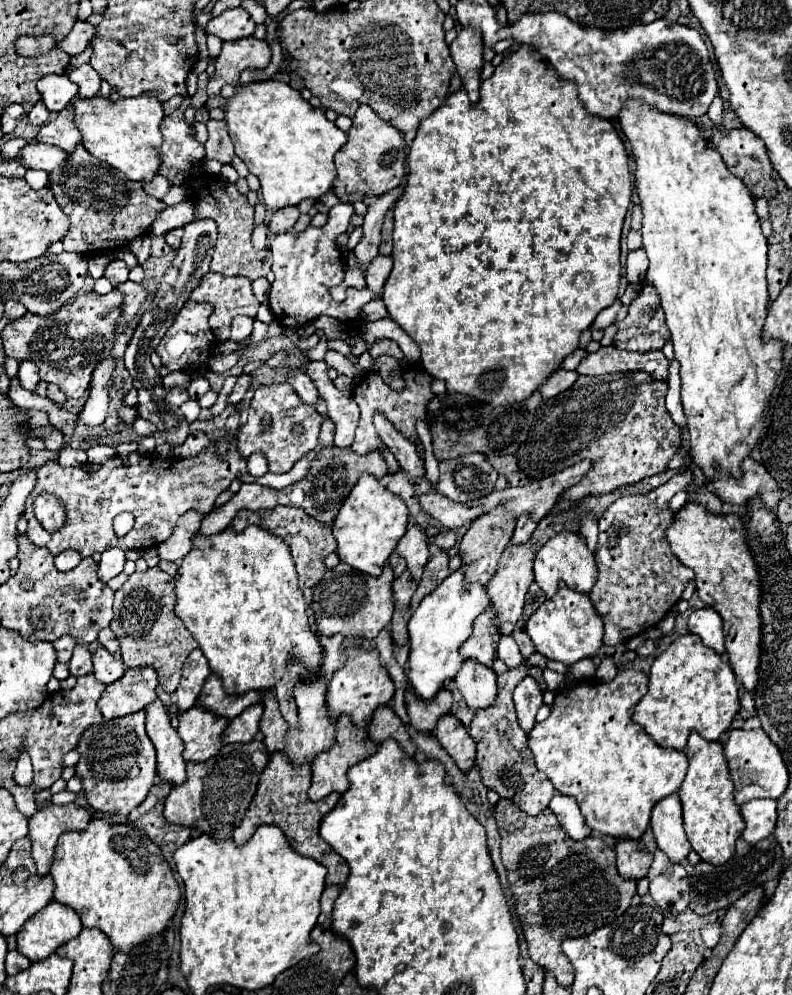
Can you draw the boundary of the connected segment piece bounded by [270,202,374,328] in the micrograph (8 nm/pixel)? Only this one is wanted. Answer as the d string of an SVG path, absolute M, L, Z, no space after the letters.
M338 202L336 206L330 208L326 226L322 226L322 228L308 226L296 238L294 238L294 232L278 234L270 242L270 252L274 258L274 264L272 264L274 282L272 282L272 290L270 290L270 308L282 326L300 328L306 322L312 322L314 318L318 318L322 314L332 316L340 322L352 324L352 320L358 318L358 310L366 302L372 300L374 294L368 288L366 290L348 288L344 302L336 302L330 294L330 290L344 280L344 268L342 268L342 260L340 260L336 242L334 242L334 238L328 238L328 234L346 232L352 216L354 216L352 204Z

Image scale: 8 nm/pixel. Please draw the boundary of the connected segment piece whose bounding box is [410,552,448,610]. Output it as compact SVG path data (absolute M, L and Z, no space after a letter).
M440 552L440 554L436 554L436 556L432 556L432 558L428 560L428 564L424 566L422 580L420 580L416 592L414 592L412 600L410 600L410 610L418 608L420 600L422 600L426 594L430 594L438 584L442 584L442 580L444 580L446 576L448 576L448 556L446 556L446 552Z

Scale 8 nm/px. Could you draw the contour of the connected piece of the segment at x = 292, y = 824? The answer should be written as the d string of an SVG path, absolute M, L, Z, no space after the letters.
M280 752L278 754L272 754L268 766L264 768L264 772L260 776L260 784L258 784L256 796L254 796L254 800L252 800L246 816L242 818L242 822L238 824L238 828L234 830L232 840L234 840L236 846L242 846L242 844L246 844L254 836L254 832L258 830L258 826L264 826L264 824L278 826L284 832L288 844L298 854L310 856L316 862L320 862L322 866L326 866L326 870L328 870L326 886L340 886L342 888L346 884L346 880L348 880L348 864L346 864L346 860L340 854L334 854L334 850L320 838L320 822L322 822L322 816L326 816L336 806L340 794L334 792L334 794L328 794L326 798L322 798L318 802L312 802L308 798L310 780L312 780L310 766L298 766L296 768L296 766L290 764L290 760L284 754L280 754Z

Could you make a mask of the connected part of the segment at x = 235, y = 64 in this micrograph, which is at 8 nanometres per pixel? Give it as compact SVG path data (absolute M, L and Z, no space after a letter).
M250 36L244 40L236 40L236 42L224 42L220 56L214 60L216 72L214 72L214 76L210 76L208 86L206 86L208 98L220 98L222 96L220 90L224 84L238 84L238 78L246 68L264 70L268 64L270 64L270 46L266 40L256 40L254 36Z

